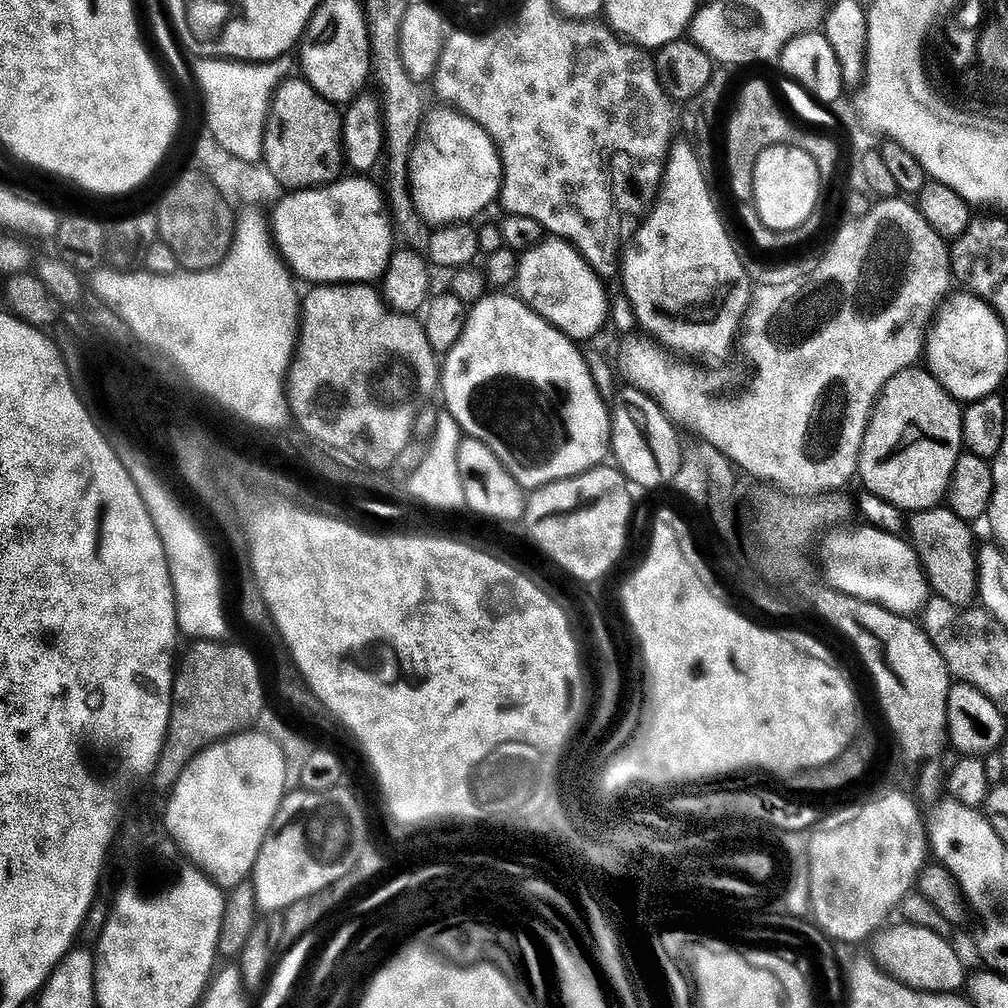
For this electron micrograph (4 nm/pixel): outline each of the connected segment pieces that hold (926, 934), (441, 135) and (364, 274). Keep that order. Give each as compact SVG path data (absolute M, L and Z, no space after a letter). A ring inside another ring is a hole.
M900 922L897 928L885 927L875 937L874 956L889 976L908 988L925 994L956 994L965 987L966 971L959 954L952 949L952 942L947 936L934 934L934 930Z
M441 107L441 112L436 112L427 117L422 124L422 135L417 139L408 158L408 183L411 185L413 206L425 225L445 226L459 225L461 222L475 221L475 216L480 216L493 203L500 198L500 187L504 181L504 167L496 144L478 126L465 115L449 107Z
M370 178L337 179L315 189L293 191L280 198L273 207L272 236L275 247L289 269L316 286L345 282L376 282L384 276L394 251L394 227L386 215L385 197Z

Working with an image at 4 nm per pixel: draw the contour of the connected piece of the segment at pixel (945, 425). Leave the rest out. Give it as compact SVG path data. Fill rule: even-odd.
M927 367L907 368L886 382L872 407L872 417L860 451L858 480L865 484L863 487L867 491L893 504L904 514L926 512L945 503L952 486L954 466L958 466L958 458L964 451L964 408L961 401L955 400Z

